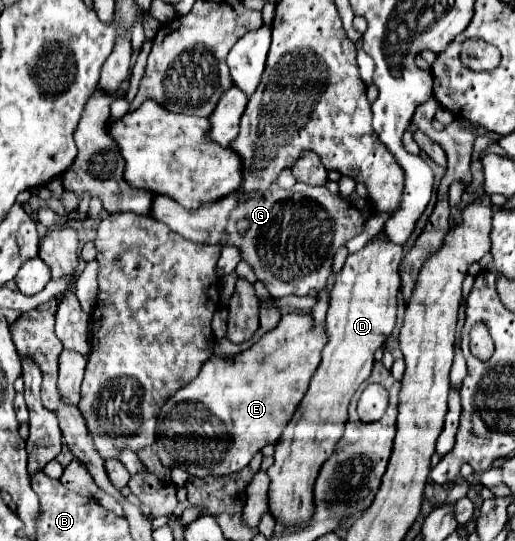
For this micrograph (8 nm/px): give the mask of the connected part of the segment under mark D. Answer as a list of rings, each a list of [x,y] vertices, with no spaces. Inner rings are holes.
[[[375,237],[361,251],[351,253],[347,257],[345,267],[335,277],[335,285],[331,289],[331,301],[327,311],[327,335],[329,341],[323,349],[323,361],[315,371],[315,377],[309,383],[309,389],[293,413],[293,419],[285,427],[281,443],[275,445],[275,463],[267,469],[269,475],[269,509],[275,519],[281,523],[307,523],[309,515],[313,515],[313,479],[317,479],[317,471],[325,457],[333,453],[335,443],[341,439],[345,423],[347,423],[347,407],[351,395],[357,387],[369,377],[373,369],[373,355],[377,347],[385,343],[395,327],[397,317],[397,295],[401,287],[399,279],[399,263],[403,259],[403,247],[395,245],[387,239]]]

